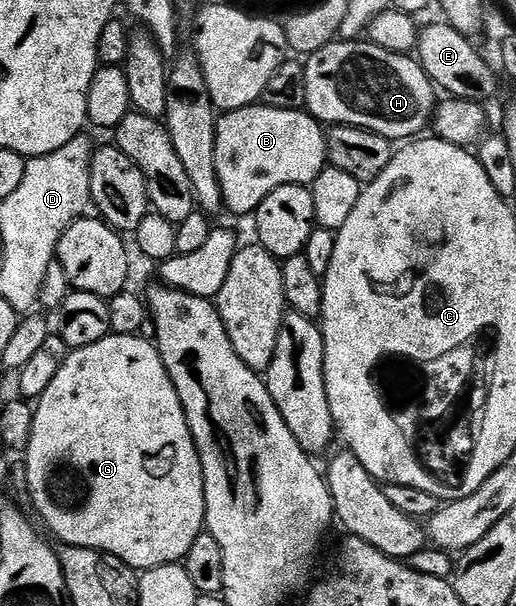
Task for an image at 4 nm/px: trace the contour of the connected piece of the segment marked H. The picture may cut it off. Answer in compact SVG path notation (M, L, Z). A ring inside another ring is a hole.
M339 38L324 46L324 50L316 50L305 65L308 78L305 111L323 125L363 128L392 142L406 142L421 137L434 119L436 85L413 55L392 54L362 38Z

